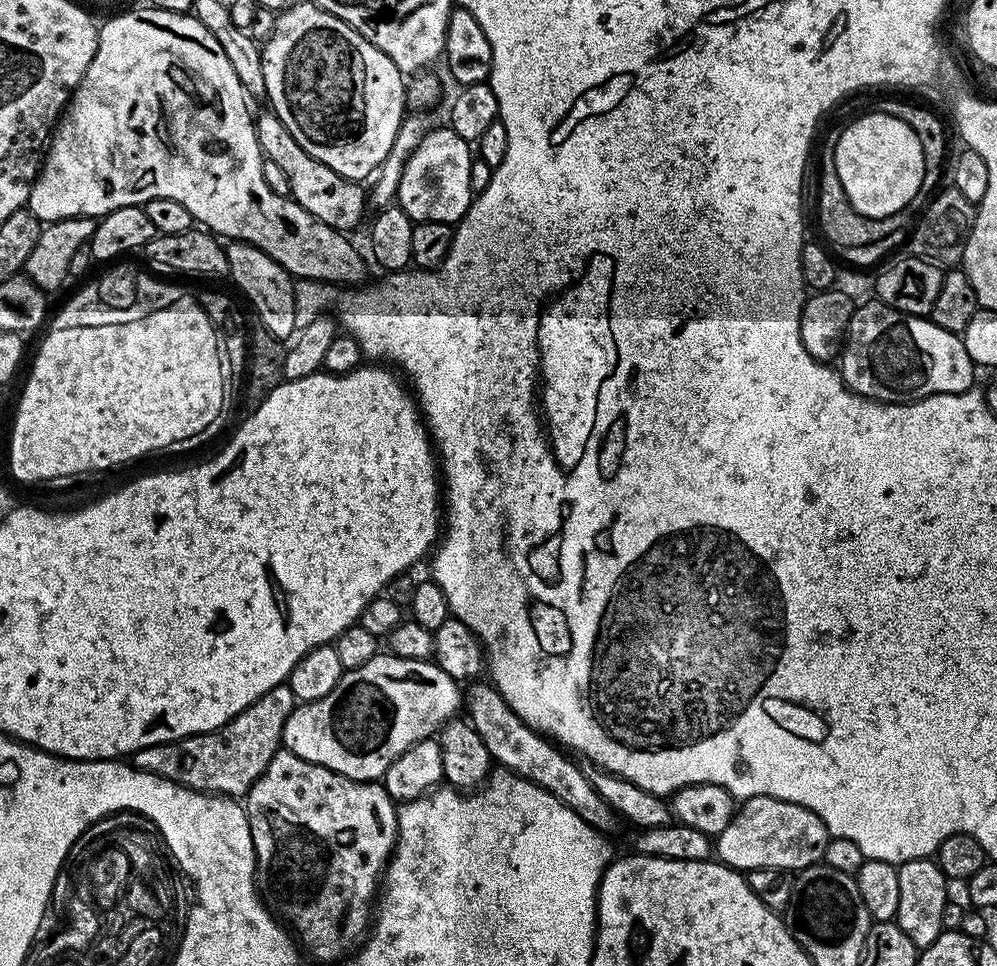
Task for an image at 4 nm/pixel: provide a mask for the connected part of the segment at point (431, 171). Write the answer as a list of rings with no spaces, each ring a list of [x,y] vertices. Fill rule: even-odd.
[[[450,126],[433,127],[418,142],[414,154],[404,164],[402,178],[398,182],[395,203],[413,222],[442,222],[455,225],[468,212],[474,193],[470,186],[470,166],[474,159],[473,149],[454,134]]]

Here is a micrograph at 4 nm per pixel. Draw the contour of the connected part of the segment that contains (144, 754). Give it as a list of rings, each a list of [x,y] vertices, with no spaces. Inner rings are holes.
[[[287,683],[279,684],[266,694],[262,694],[262,698],[255,700],[250,707],[242,710],[233,720],[226,721],[221,728],[215,728],[213,732],[203,732],[197,736],[187,736],[174,742],[146,746],[132,753],[130,763],[133,768],[161,776],[184,788],[193,788],[196,792],[233,798],[247,797],[254,782],[264,773],[266,766],[270,766],[270,758],[274,758],[274,754],[281,751],[286,718],[290,718],[297,703],[297,698],[288,688]]]

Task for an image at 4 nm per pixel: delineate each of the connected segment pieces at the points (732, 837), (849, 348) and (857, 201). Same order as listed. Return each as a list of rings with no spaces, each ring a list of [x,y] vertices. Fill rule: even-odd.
[[[752,796],[737,807],[736,817],[732,819],[730,826],[726,826],[726,830],[722,830],[722,834],[715,837],[714,852],[719,863],[726,864],[745,874],[755,868],[799,870],[823,861],[829,839],[828,827],[822,822],[822,818],[818,818],[818,814],[814,814],[794,802],[786,802],[773,796]]]
[[[869,299],[869,304],[860,304],[848,323],[848,334],[838,357],[838,371],[852,392],[884,404],[910,404],[938,394],[959,394],[973,387],[972,379],[978,373],[977,365],[966,354],[963,339],[950,330],[942,330],[928,316],[907,316],[879,300]]]
[[[875,115],[858,117],[837,138],[834,167],[852,208],[866,218],[881,220],[891,212],[909,207],[916,196],[916,188],[926,183],[926,177],[922,145],[916,141],[916,135],[898,118]]]

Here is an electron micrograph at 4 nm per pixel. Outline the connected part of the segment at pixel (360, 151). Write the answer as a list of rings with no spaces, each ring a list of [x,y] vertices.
[[[294,2],[289,8],[283,9],[277,15],[274,30],[262,44],[262,74],[266,78],[264,96],[272,103],[269,104],[271,111],[275,112],[277,118],[283,122],[286,130],[290,130],[294,142],[298,142],[298,146],[302,146],[302,150],[306,150],[306,154],[310,154],[318,162],[330,166],[330,170],[334,170],[339,176],[345,176],[348,180],[357,182],[364,182],[364,179],[367,181],[379,169],[386,154],[390,154],[390,146],[394,146],[394,134],[398,134],[400,124],[406,115],[405,73],[401,72],[398,66],[394,66],[394,62],[390,62],[390,58],[386,58],[386,54],[382,54],[382,50],[378,50],[373,44],[366,42],[366,38],[362,38],[362,34],[358,34],[358,30],[354,30],[334,14],[322,10],[314,2],[308,2],[308,4]]]

